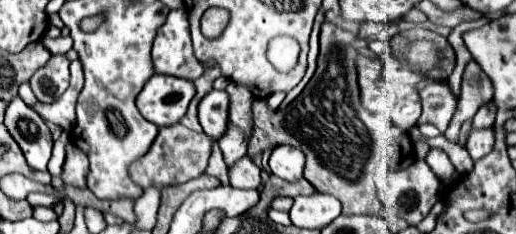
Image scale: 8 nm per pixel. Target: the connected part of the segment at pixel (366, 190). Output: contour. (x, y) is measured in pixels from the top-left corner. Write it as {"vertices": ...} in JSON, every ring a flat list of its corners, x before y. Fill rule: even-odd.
{"vertices":[[325,23,319,33,319,59,313,79,303,93,285,109,269,109,264,99,253,101,253,137,249,155,275,149,277,145,293,145,307,157,305,179,321,193,337,197,343,205,343,215,377,215,383,217,383,205,377,201,373,173,377,167,373,155,373,135,361,119,377,121,373,113,363,109,359,101,357,69,353,41,357,37,331,23]]}

